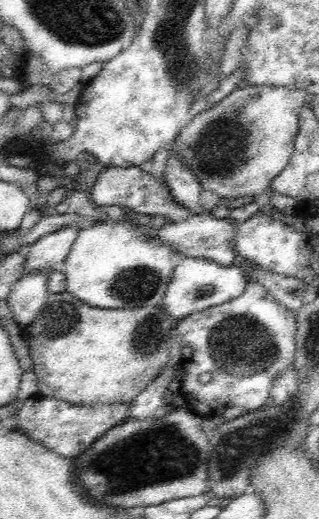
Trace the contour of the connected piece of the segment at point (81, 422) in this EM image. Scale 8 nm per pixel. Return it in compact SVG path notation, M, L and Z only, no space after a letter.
M34 394L22 401L22 406L18 408L18 431L22 431L26 436L29 436L34 442L42 443L51 451L57 452L59 455L66 458L75 458L82 454L94 442L100 438L104 432L109 431L110 428L120 424L129 417L130 405L128 403L112 403L112 404L97 404L89 407L76 406L74 403L67 403L60 399L45 397Z

